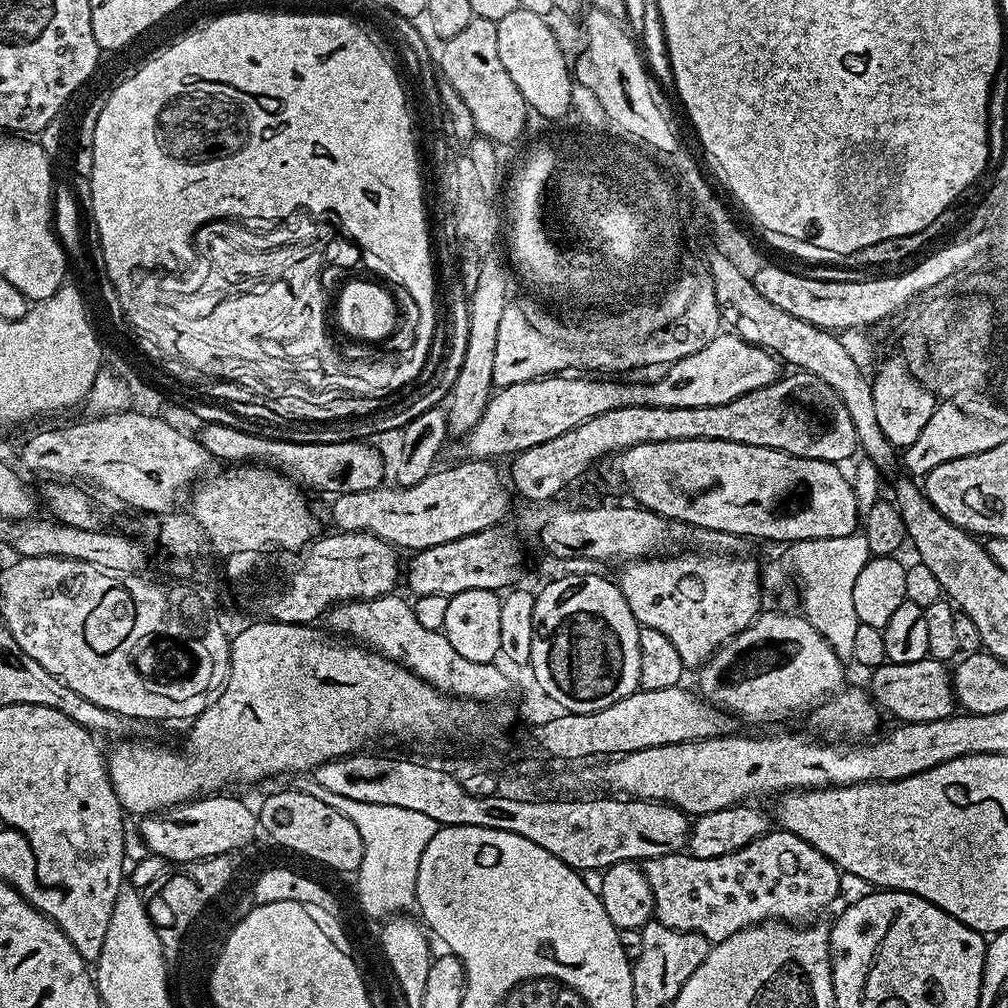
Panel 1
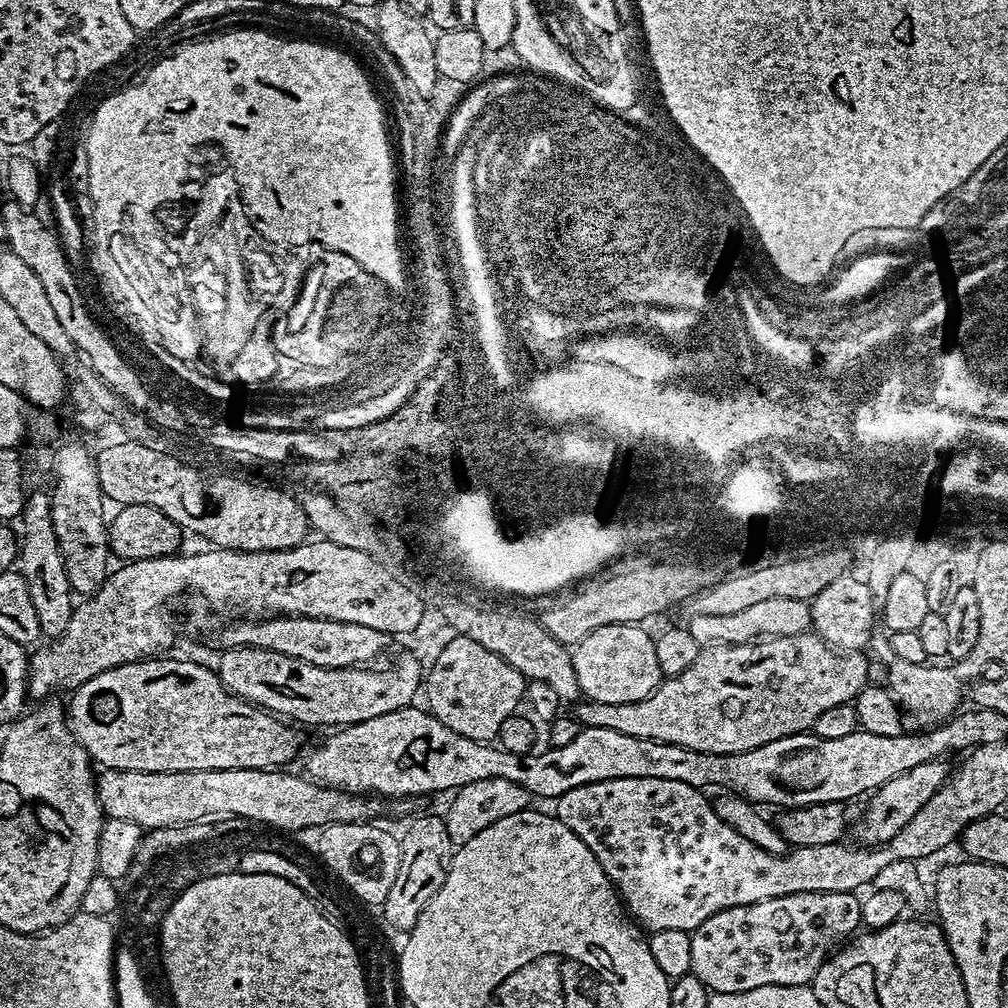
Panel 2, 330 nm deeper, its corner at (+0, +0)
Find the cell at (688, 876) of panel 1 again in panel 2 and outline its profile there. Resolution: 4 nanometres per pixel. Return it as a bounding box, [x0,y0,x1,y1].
[691,892,861,994]

